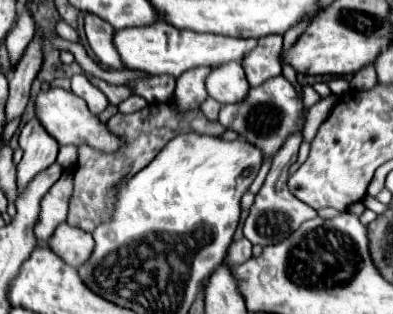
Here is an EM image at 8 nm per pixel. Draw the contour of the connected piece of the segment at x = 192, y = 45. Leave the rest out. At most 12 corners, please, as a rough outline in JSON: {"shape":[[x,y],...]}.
{"shape":[[116,30],[126,68],[180,76],[242,62],[256,38],[178,30]]}

